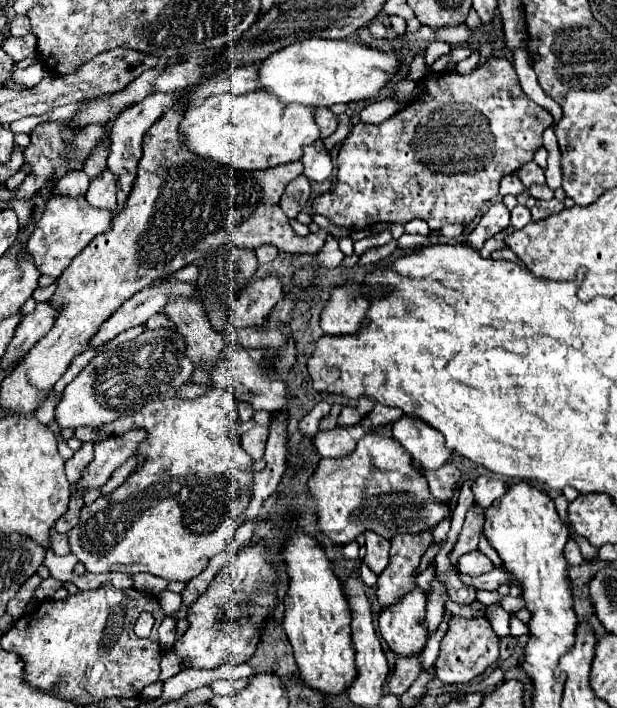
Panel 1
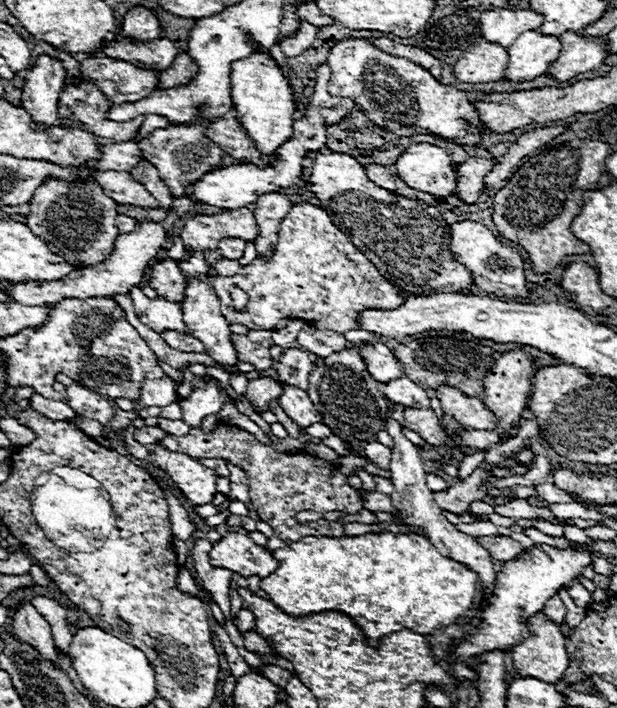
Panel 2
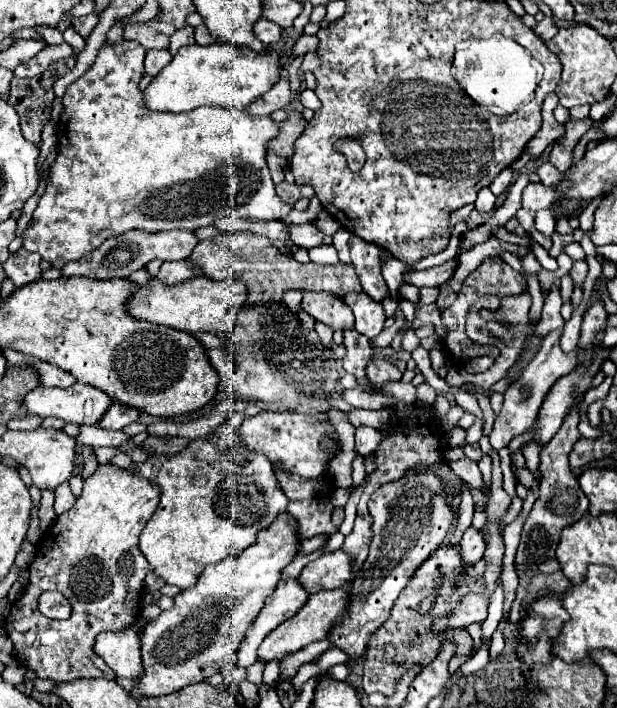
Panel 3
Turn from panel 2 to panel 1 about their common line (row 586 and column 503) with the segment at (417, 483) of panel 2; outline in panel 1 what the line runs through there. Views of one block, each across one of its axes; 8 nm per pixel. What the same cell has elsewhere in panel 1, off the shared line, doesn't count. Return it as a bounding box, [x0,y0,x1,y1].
[472,476,506,508]

